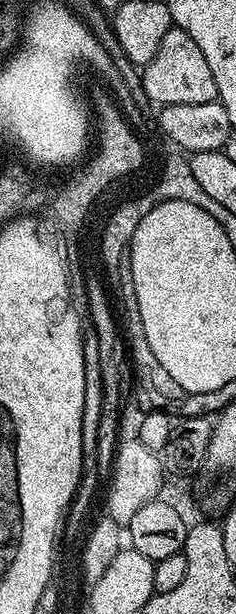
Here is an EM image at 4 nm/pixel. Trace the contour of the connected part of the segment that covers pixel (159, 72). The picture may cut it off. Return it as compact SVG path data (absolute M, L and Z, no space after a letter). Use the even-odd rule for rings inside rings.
M170 26L168 33L164 33L164 41L160 43L156 57L145 64L141 74L144 93L154 105L192 105L213 103L218 99L216 77L212 77L212 69L208 69L208 57L200 53L200 45L196 45L182 27Z

